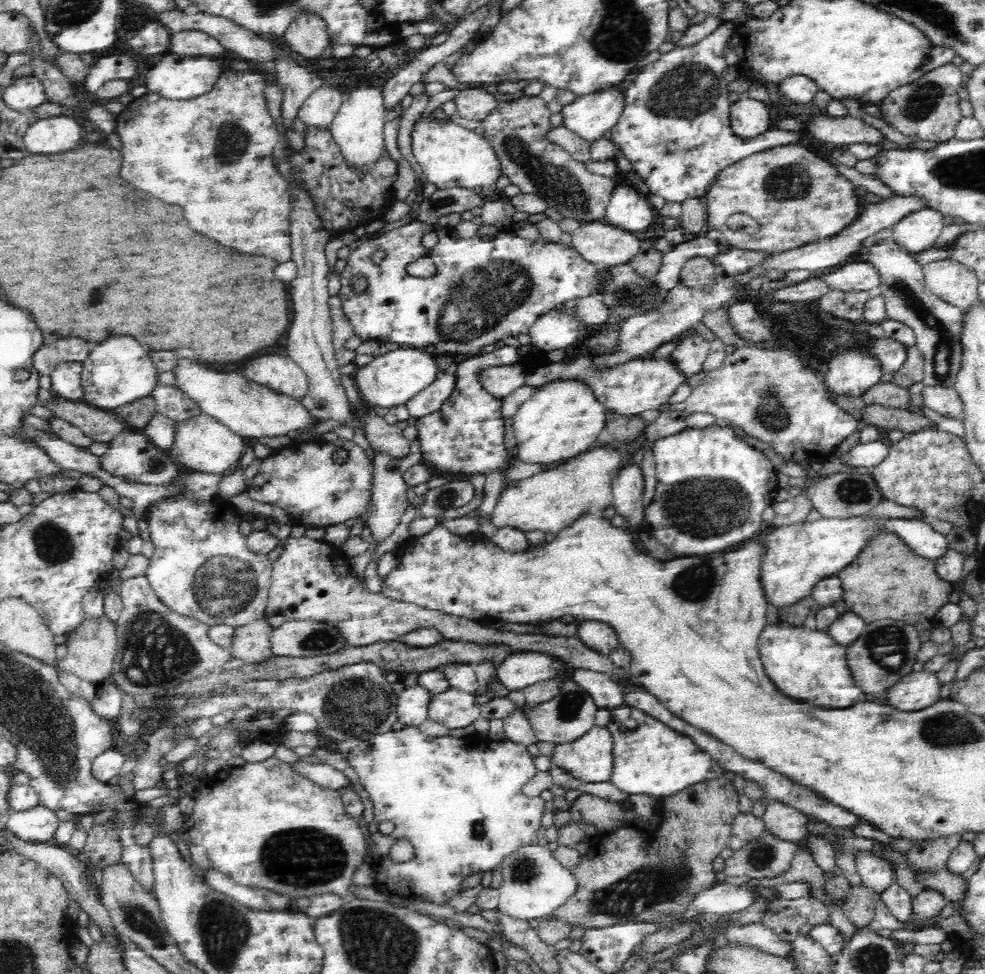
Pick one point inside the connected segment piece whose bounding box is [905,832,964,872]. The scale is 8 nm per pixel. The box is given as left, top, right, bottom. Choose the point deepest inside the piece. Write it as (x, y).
(931, 854)

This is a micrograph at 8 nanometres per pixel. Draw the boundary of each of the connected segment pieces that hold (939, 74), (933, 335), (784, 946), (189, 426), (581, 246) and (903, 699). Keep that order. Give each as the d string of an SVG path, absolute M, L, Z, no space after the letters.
M948 63L945 66L930 70L911 84L906 84L906 86L896 88L896 90L886 94L878 104L878 119L884 120L886 124L890 124L898 132L902 132L904 136L910 136L917 141L944 142L955 138L956 127L960 124L960 120L964 118L962 112L960 112L960 96L958 96L958 91L962 88L962 82L964 82L964 74L954 63Z
M891 239L878 240L872 245L867 261L879 272L880 284L876 293L885 298L887 318L902 322L913 329L916 337L914 345L924 357L925 386L953 388L963 359L960 333L964 310L938 298L931 288L926 286L923 266L916 261L915 255L906 252Z
M755 922L747 925L732 925L727 928L725 938L728 940L747 941L747 944L754 944L763 948L766 952L775 953L776 956L789 958L792 952L792 943L780 940L780 937L772 930L762 926L762 923Z
M200 413L174 424L174 440L170 446L169 456L183 469L208 474L226 474L239 466L241 456L251 443L247 438L232 432L225 424L213 416Z
M604 221L581 222L572 234L573 247L598 267L623 265L638 254L640 239Z
M913 671L902 676L882 696L884 702L898 710L917 711L941 699L940 683L934 673Z

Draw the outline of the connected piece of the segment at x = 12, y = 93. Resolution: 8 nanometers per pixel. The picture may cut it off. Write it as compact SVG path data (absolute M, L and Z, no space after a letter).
M24 76L13 81L8 88L3 89L2 101L10 111L28 112L47 102L46 90L40 80L34 76Z

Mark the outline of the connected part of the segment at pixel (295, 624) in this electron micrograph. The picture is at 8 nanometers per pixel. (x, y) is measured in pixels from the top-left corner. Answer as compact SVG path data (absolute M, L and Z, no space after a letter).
M287 620L281 626L273 628L269 636L269 647L274 656L302 657L322 656L338 652L346 646L340 635L336 634L336 627L311 620Z

